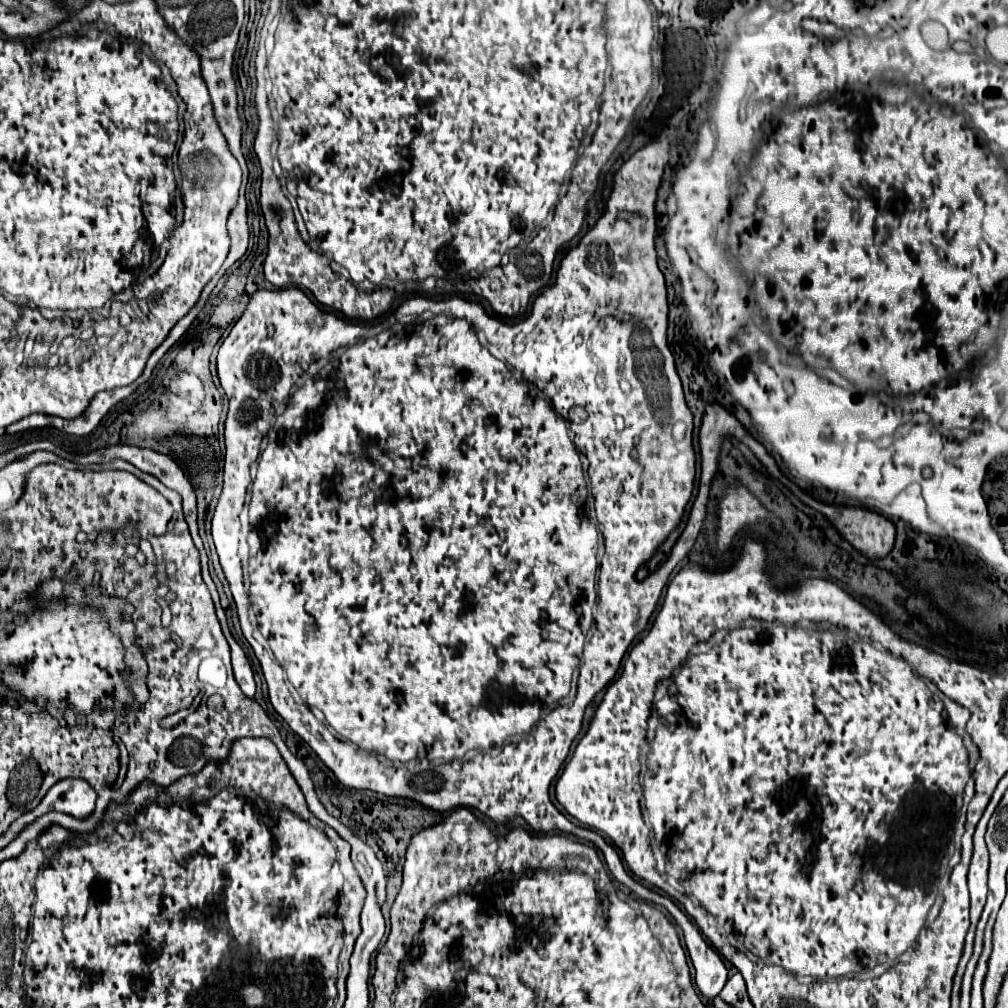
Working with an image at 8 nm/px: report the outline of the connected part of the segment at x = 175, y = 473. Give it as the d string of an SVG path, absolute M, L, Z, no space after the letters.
M147 449L147 473L155 475L163 485L167 485L169 489L177 491L183 497L183 513L185 513L185 519L189 523L191 537L195 541L195 547L201 553L201 559L207 559L207 553L205 553L203 543L201 543L201 537L197 533L195 491L193 491L191 483L187 481L187 477L183 475L183 471L179 469L179 465L169 455L163 455L163 453L157 453L157 451Z

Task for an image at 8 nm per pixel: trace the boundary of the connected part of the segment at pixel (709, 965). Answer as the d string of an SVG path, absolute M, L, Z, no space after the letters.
M691 923L691 927L683 927L683 939L695 967L695 983L699 991L713 999L721 993L727 981L727 967L719 953L703 939L701 931Z

